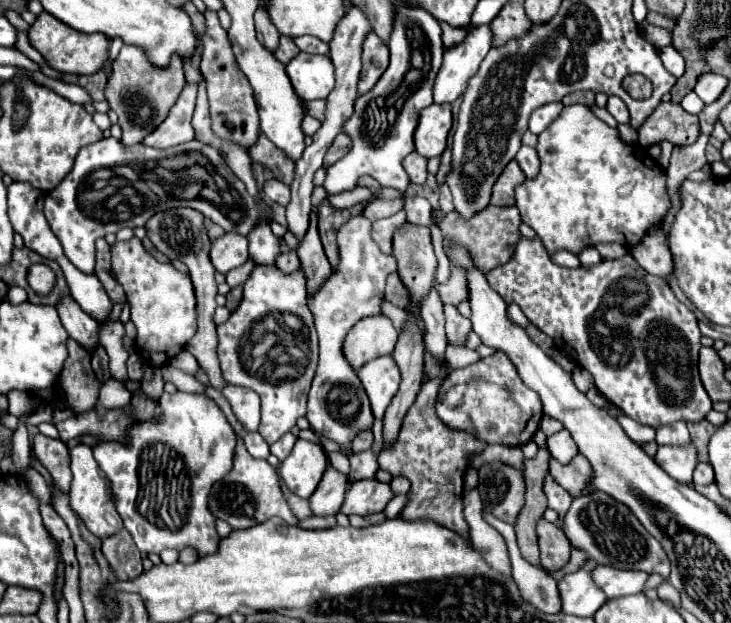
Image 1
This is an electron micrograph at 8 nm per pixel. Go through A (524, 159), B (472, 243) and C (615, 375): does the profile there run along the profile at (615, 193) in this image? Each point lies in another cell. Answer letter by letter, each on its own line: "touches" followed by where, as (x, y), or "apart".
A: touches (539, 165)
B: touches (518, 212)
C: touches (543, 244)

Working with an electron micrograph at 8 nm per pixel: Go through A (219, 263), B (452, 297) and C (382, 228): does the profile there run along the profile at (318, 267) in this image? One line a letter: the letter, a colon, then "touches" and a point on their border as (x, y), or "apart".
A: apart
B: apart
C: apart

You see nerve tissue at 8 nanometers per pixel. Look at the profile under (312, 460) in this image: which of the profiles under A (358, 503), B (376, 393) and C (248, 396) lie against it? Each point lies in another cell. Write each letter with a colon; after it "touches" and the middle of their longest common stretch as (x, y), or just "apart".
A: apart
B: apart
C: apart

